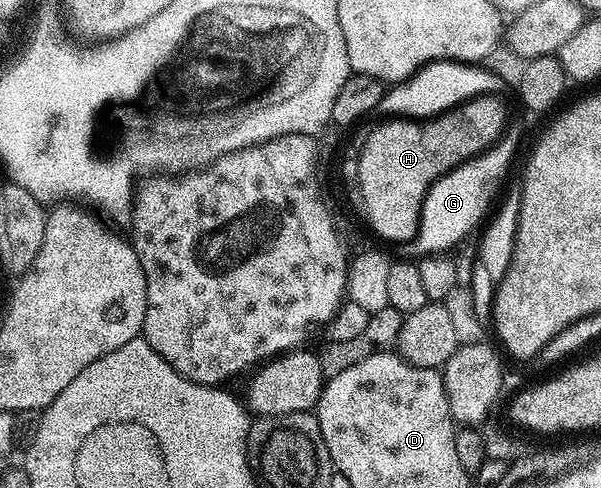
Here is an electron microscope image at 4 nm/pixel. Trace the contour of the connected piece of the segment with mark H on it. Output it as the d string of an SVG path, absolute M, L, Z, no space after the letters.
M495 94L477 95L457 107L451 107L441 115L427 119L414 120L407 117L396 117L391 121L381 122L370 134L365 148L360 153L358 165L358 181L360 182L361 201L364 202L364 214L367 226L372 226L384 239L392 243L404 243L415 239L420 229L420 214L424 208L424 198L431 187L444 175L448 175L455 167L476 156L484 154L497 139L505 134L504 103Z

